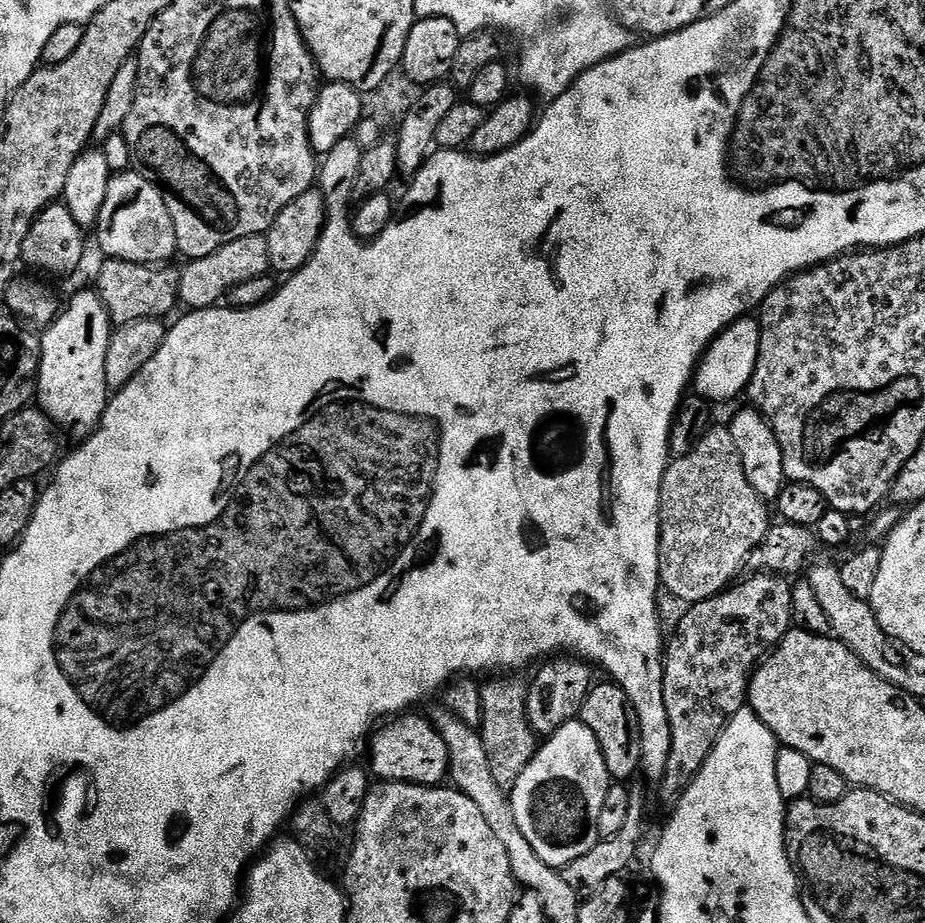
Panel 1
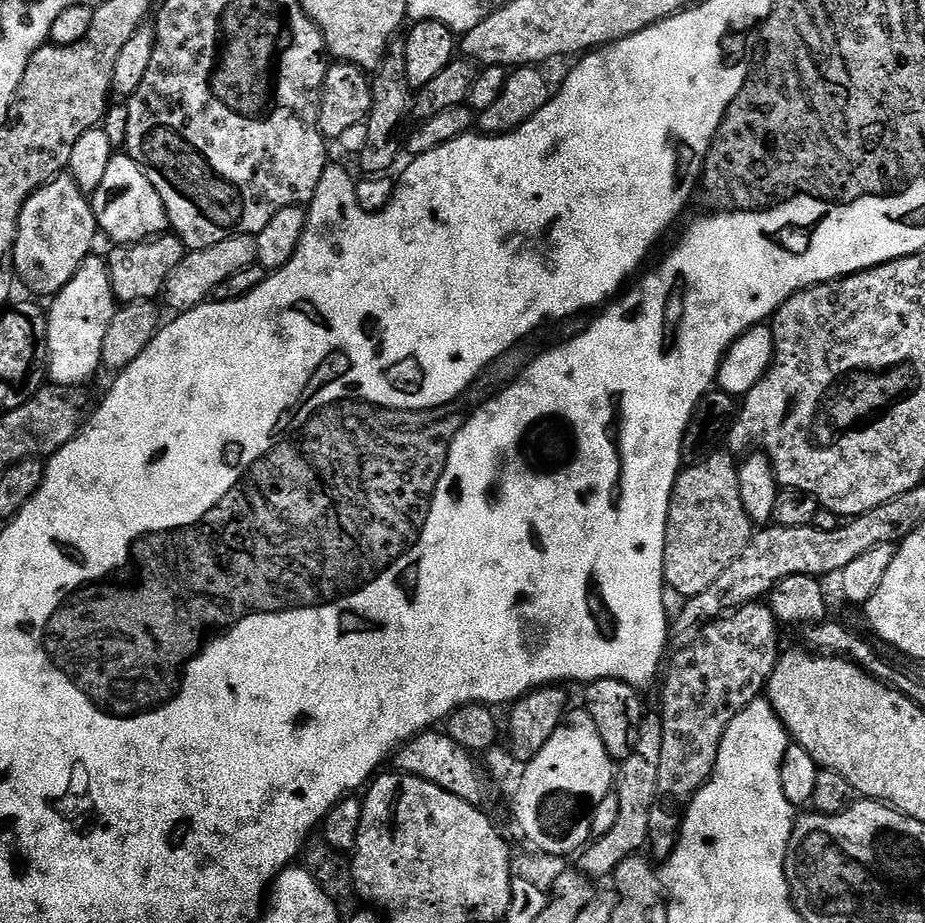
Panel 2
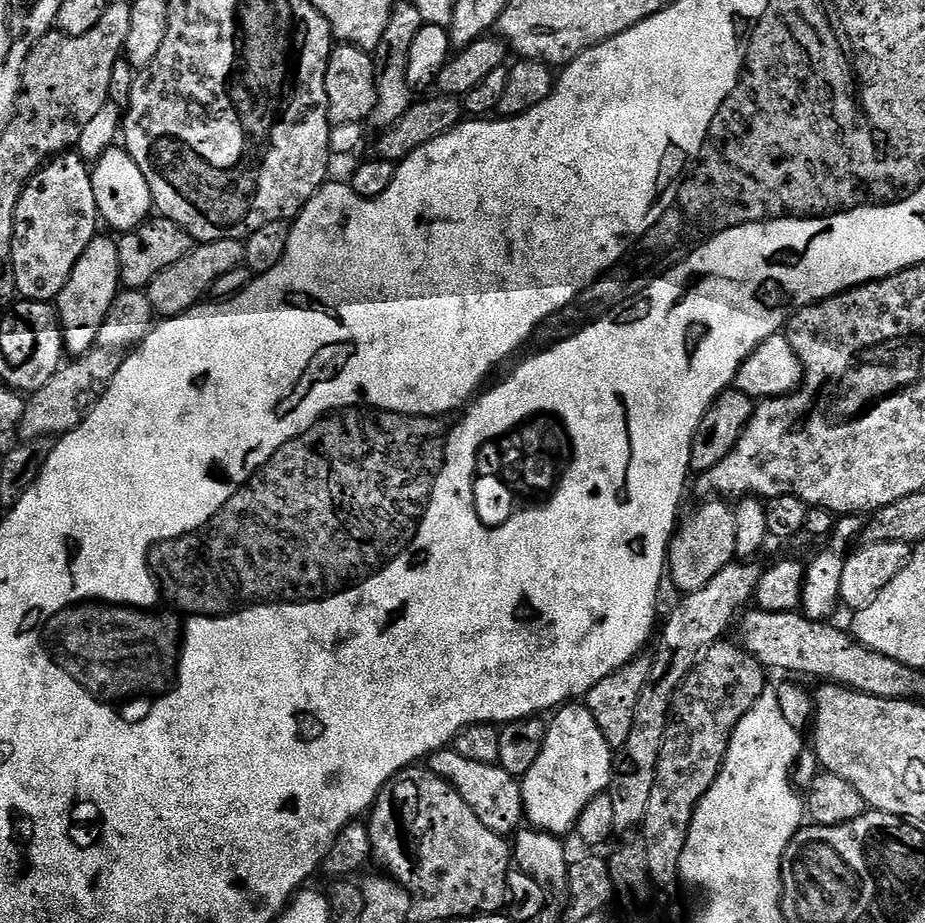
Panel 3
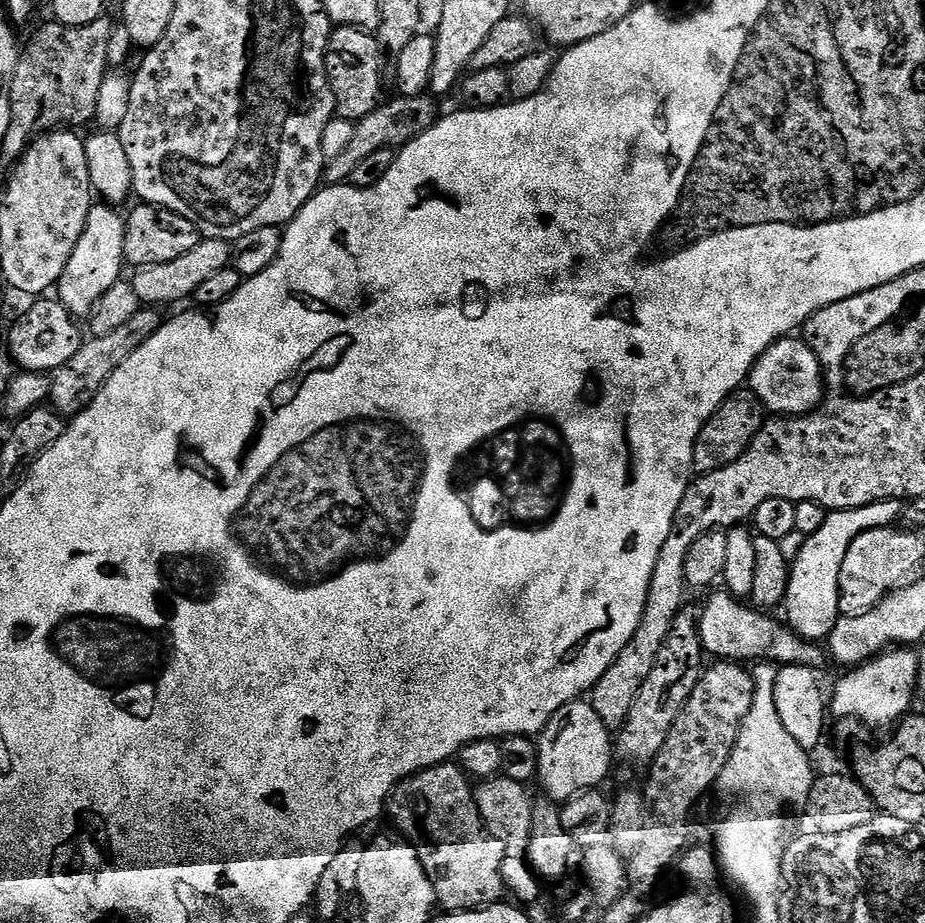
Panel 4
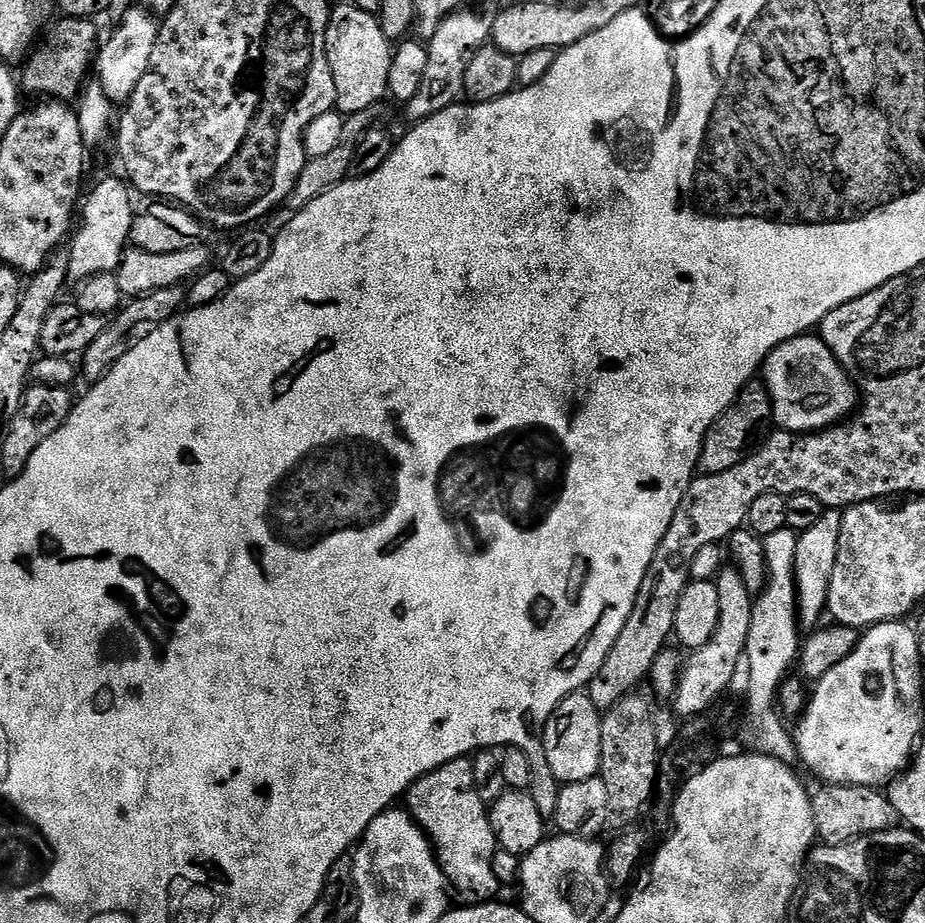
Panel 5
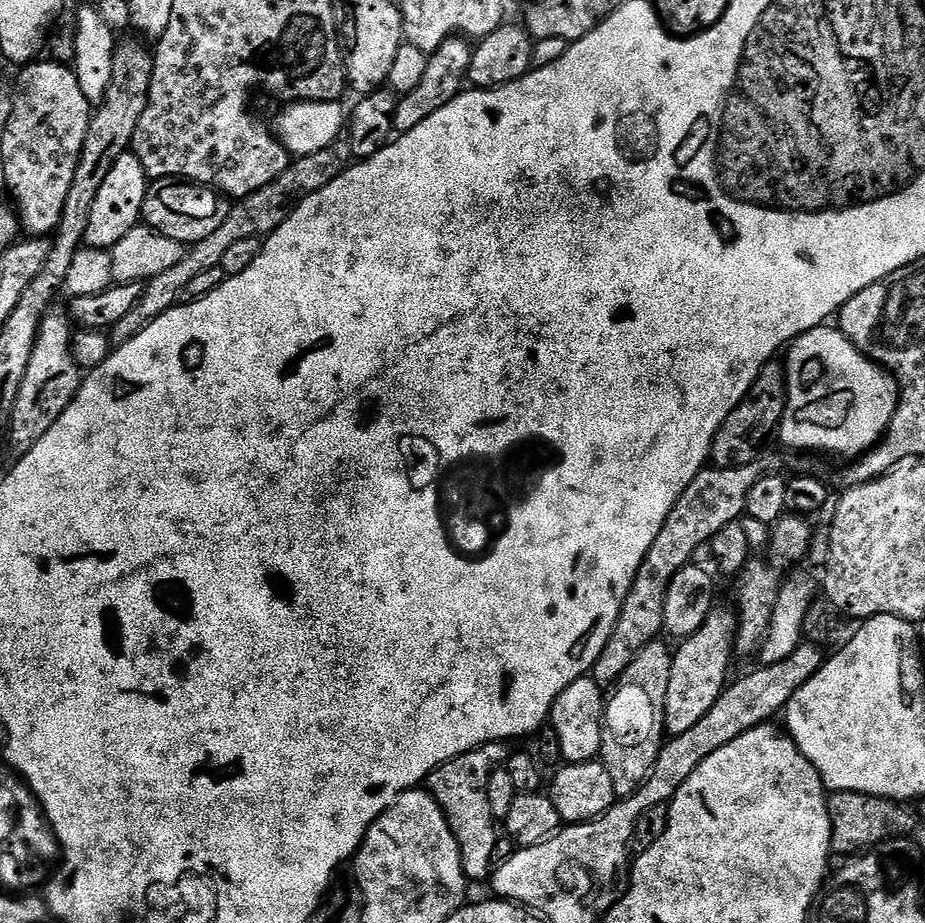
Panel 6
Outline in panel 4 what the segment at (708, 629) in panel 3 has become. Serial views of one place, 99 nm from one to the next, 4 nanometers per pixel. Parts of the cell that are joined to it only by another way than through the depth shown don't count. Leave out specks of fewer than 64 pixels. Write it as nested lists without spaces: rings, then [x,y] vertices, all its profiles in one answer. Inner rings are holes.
[[[682,610],[674,618],[674,626],[670,626],[670,634],[666,634],[666,642],[662,642],[662,650],[658,650],[658,658],[654,658],[654,670],[650,670],[646,682],[642,682],[642,690],[638,690],[638,698],[634,698],[634,706],[630,706],[628,720],[615,737],[615,755],[619,759],[621,756],[628,764],[651,765],[658,750],[662,750],[666,742],[666,734],[670,734],[682,706],[690,698],[694,686],[700,681],[702,671],[700,656],[705,655],[705,650],[700,645],[697,613],[688,611]]]

